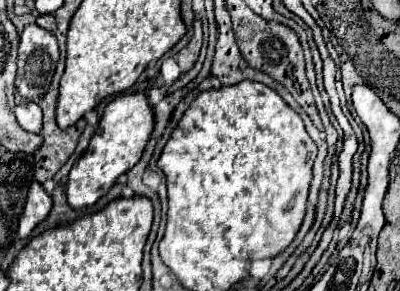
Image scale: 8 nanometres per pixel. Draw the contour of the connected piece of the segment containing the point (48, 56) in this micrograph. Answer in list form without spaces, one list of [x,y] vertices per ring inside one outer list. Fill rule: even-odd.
[[[26,24],[22,34],[22,42],[18,46],[18,74],[16,74],[16,88],[28,100],[38,100],[42,94],[48,92],[50,80],[54,74],[54,66],[58,62],[58,42],[52,32],[42,30],[38,24]]]

